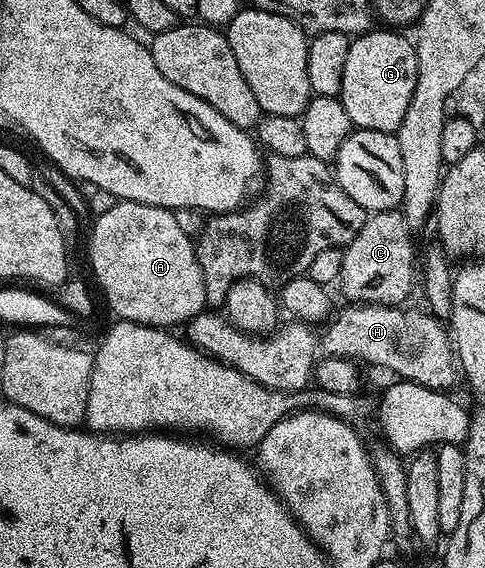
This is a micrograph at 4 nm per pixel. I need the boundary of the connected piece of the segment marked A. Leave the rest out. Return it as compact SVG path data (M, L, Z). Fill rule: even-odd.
M144 203L112 204L91 227L91 267L112 313L120 320L160 329L189 323L208 302L195 243L179 224L178 214Z

